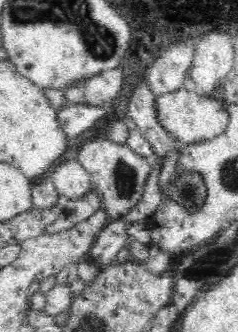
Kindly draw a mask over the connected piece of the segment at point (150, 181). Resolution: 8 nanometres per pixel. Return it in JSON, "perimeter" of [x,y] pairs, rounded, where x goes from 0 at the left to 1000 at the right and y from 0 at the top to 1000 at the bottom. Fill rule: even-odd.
{"perimeter":[[[643,482],[643,497],[605,557],[597,599],[546,630],[546,642],[529,642],[513,654],[529,669],[597,669],[605,678],[630,681],[630,657],[655,642],[655,630],[672,617],[681,569],[668,557],[668,524],[689,491]]]}

